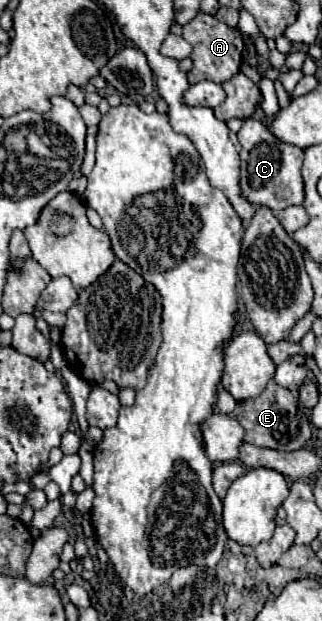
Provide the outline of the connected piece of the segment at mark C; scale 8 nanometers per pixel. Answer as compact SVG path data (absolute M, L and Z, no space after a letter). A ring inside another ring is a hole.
M257 117L243 121L241 131L237 133L241 143L241 195L253 205L265 205L273 211L281 211L289 205L303 203L303 149L289 143L281 143L271 131L269 125Z

